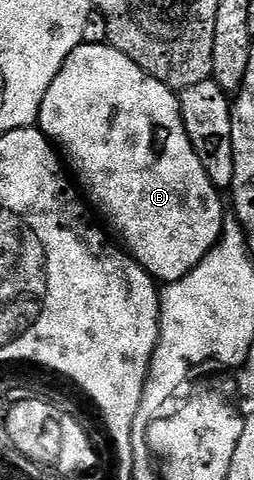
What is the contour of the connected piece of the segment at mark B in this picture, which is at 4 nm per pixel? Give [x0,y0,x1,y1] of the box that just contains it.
[37,43,224,285]

